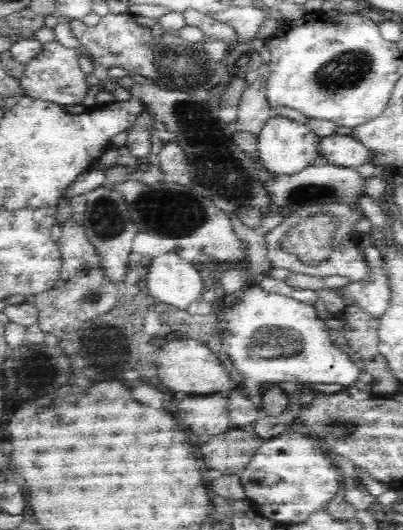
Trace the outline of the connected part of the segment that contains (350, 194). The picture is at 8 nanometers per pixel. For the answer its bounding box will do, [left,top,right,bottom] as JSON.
[264,163,368,212]

